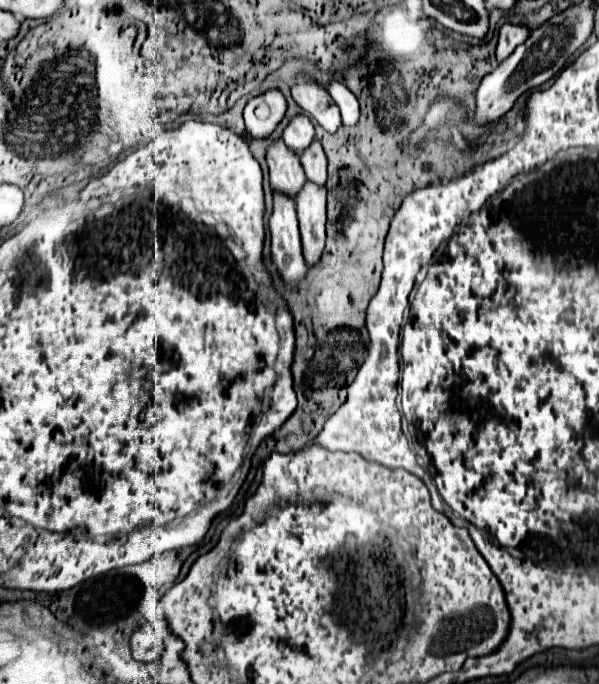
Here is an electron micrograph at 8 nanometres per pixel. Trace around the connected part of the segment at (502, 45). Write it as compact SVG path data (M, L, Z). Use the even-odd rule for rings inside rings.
M504 24L500 28L500 40L498 40L498 48L496 48L496 60L504 62L508 58L508 54L512 54L514 48L518 44L522 44L526 38L528 38L528 30L524 26Z

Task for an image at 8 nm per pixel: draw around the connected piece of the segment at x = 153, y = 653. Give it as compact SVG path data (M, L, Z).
M144 624L142 628L138 628L134 634L132 634L132 640L130 640L130 648L132 648L132 656L134 660L138 662L156 662L156 658L160 658L164 646L158 638L152 636L150 632L150 626Z

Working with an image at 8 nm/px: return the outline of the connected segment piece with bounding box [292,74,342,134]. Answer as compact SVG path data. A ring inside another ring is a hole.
M302 74L298 76L296 86L292 86L292 98L298 104L300 112L304 112L314 122L318 122L328 134L336 134L340 130L342 126L340 110L324 86L310 82Z

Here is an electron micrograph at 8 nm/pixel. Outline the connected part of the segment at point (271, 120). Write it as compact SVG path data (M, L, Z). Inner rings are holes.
M278 90L252 98L244 108L246 132L242 134L242 140L246 144L252 140L270 140L272 134L280 128L284 116L286 100Z

